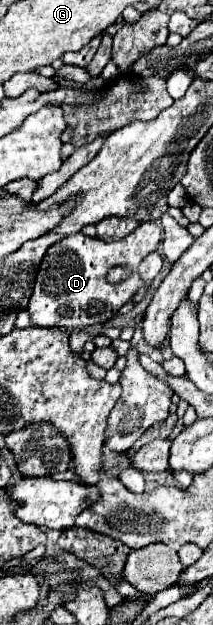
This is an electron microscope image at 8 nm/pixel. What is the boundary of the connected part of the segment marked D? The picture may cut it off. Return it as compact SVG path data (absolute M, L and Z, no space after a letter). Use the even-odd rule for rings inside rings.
M148 221L142 223L136 233L130 233L130 237L124 237L122 241L102 241L92 239L82 233L70 235L58 245L52 245L40 265L34 293L30 297L28 313L36 327L88 327L88 325L104 325L110 321L122 305L126 305L134 293L140 289L142 279L138 275L138 265L142 259L158 251L158 245L162 241L162 229L160 225ZM112 267L126 267L130 269L130 277L122 283L108 283L106 275Z

